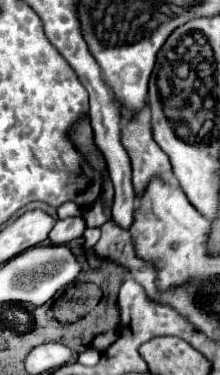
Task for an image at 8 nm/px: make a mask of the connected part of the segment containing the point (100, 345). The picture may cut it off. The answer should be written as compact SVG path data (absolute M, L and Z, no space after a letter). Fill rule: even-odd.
M113 330L113 332L105 332L105 334L99 334L99 336L95 336L91 346L93 346L95 350L103 352L103 350L107 350L107 348L109 348L109 346L111 346L115 340L117 340L117 332Z

